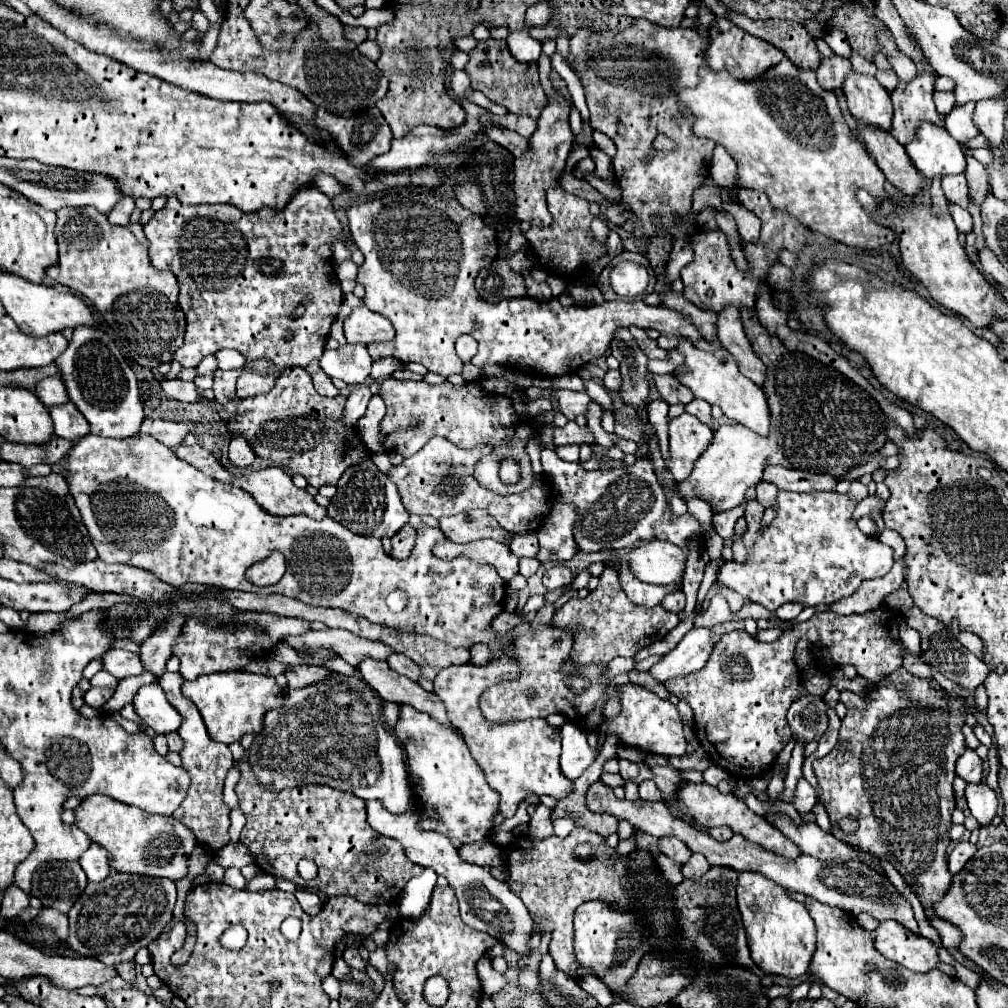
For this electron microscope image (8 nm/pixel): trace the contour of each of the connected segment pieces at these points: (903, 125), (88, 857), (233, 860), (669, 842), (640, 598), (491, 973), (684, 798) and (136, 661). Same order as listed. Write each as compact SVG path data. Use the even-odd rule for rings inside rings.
M927 58L925 66L927 68L917 72L913 80L909 82L899 80L897 88L891 92L891 102L895 110L891 134L901 144L907 144L915 136L917 124L921 120L929 120L933 124L943 126L943 120L939 120L939 114L933 104L933 90L937 76L929 70Z
M91 842L89 850L79 860L89 882L103 882L109 876L109 854L101 844Z
M237 842L237 844L227 844L221 852L215 854L215 864L223 866L223 868L231 868L231 866L247 866L251 864L251 856L249 856L249 850Z
M665 836L665 838L659 840L659 848L661 848L663 854L667 854L667 856L673 858L673 860L677 860L679 864L685 864L685 862L689 860L689 856L691 856L691 850L689 850L689 848L685 846L685 842L681 842L679 838L669 838L669 836Z
M621 566L619 570L619 582L625 590L625 594L635 602L635 604L641 604L641 606L647 606L647 608L653 608L653 606L659 606L661 600L675 592L675 590L681 590L681 584L683 582L675 582L675 584L669 584L669 586L653 586L653 584L643 584L641 580L635 578L635 574L629 572L629 566Z
M483 956L477 962L477 974L479 974L479 980L481 980L483 992L487 992L487 994L495 994L497 990L501 990L509 984L509 978L505 974L493 970L489 956Z
M687 782L679 790L677 798L685 804L685 808L695 818L695 822L701 824L701 826L705 826L705 828L713 828L713 826L723 826L725 824L733 832L739 832L745 838L749 838L751 842L757 842L757 844L761 844L767 850L773 850L777 854L783 854L783 856L789 856L789 858L797 858L801 854L801 850L789 838L785 838L777 828L773 828L771 824L767 824L763 816L757 816L755 812L751 812L745 806L745 802L737 800L733 794L721 794L717 788L713 788L709 784L691 784L691 782Z
M109 650L109 652L105 652L103 654L103 668L119 680L145 672L145 668L141 666L139 654L133 654L133 652L127 652L127 650Z

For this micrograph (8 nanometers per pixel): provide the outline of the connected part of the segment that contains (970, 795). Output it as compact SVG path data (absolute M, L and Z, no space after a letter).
M969 784L965 788L965 798L977 822L981 826L991 824L997 814L997 794L987 784Z

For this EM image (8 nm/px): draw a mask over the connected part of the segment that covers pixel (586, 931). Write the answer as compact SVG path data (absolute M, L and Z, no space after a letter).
M585 902L575 912L575 956L581 966L589 966L613 990L623 988L637 970L639 960L649 950L641 924L631 914L621 914L605 902Z

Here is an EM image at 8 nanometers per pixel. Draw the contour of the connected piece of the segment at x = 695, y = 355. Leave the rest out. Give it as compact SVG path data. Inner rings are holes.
M681 340L677 346L677 352L685 358L683 362L685 370L675 376L679 378L679 382L683 382L683 386L687 386L693 392L695 398L701 398L709 404L717 404L727 418L751 428L761 436L769 432L769 406L763 394L763 388L741 374L737 360L727 350L703 352L695 348L689 340Z

